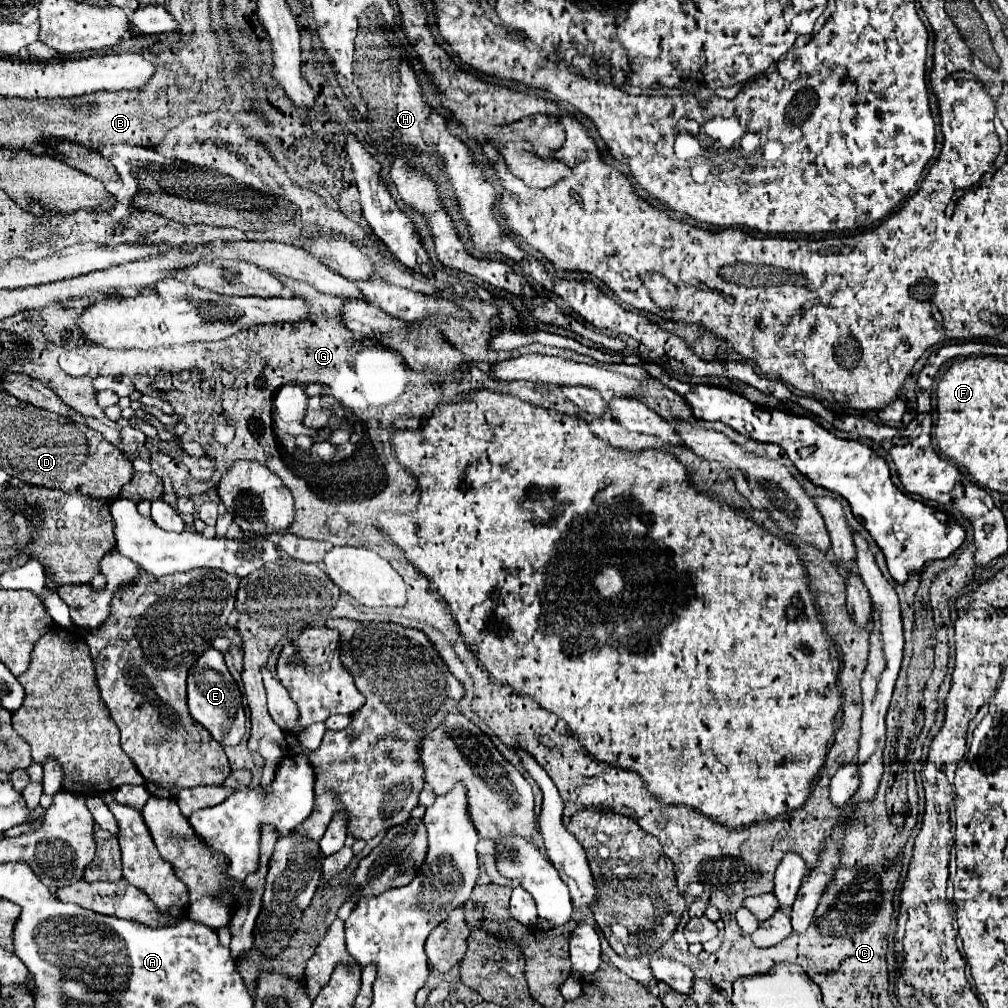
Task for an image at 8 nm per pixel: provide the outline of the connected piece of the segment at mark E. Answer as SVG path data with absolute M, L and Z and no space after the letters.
M215 648L205 650L191 666L187 678L187 704L195 722L199 722L215 740L227 746L227 738L243 738L245 710L241 704L241 692L233 676L229 674L223 654Z

